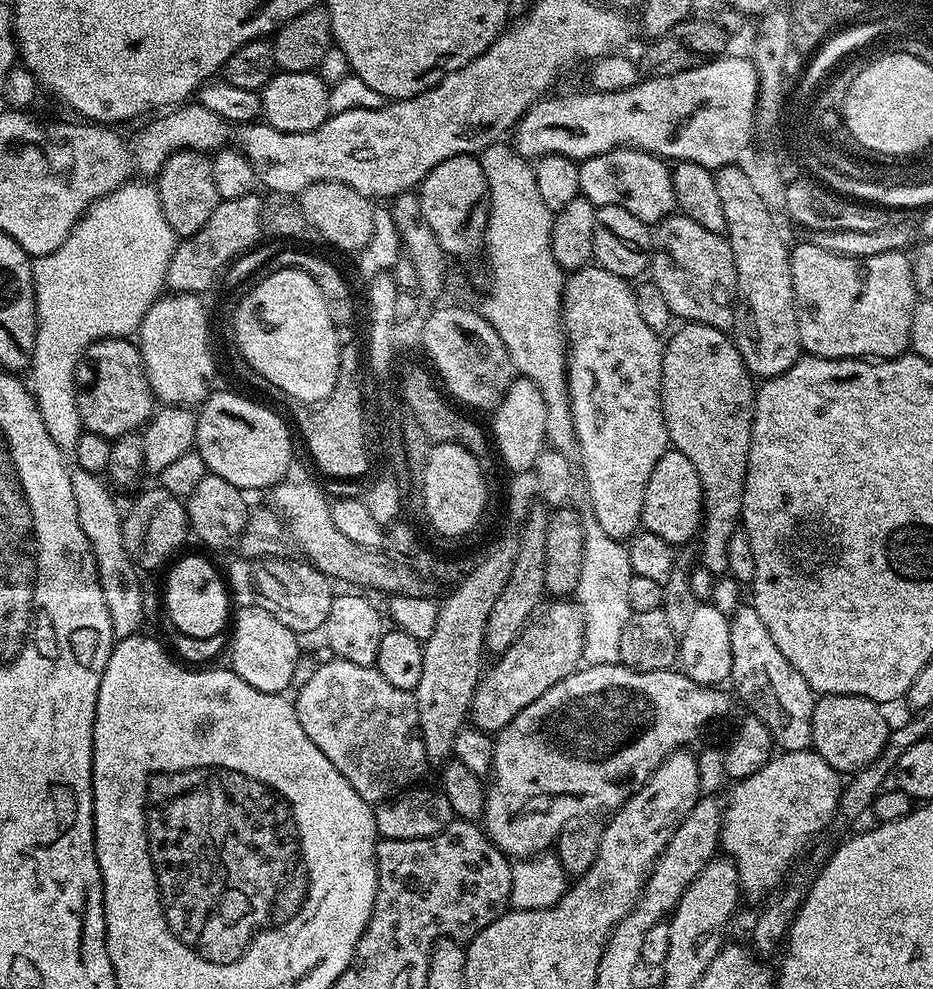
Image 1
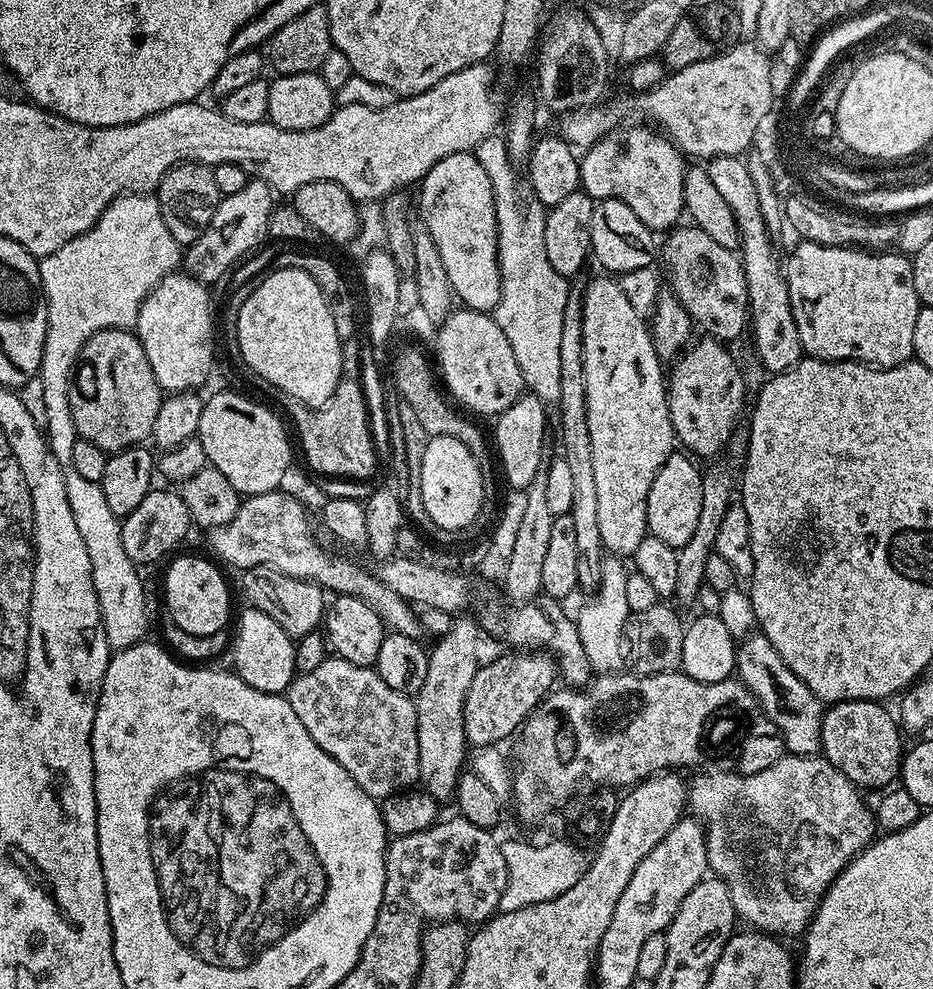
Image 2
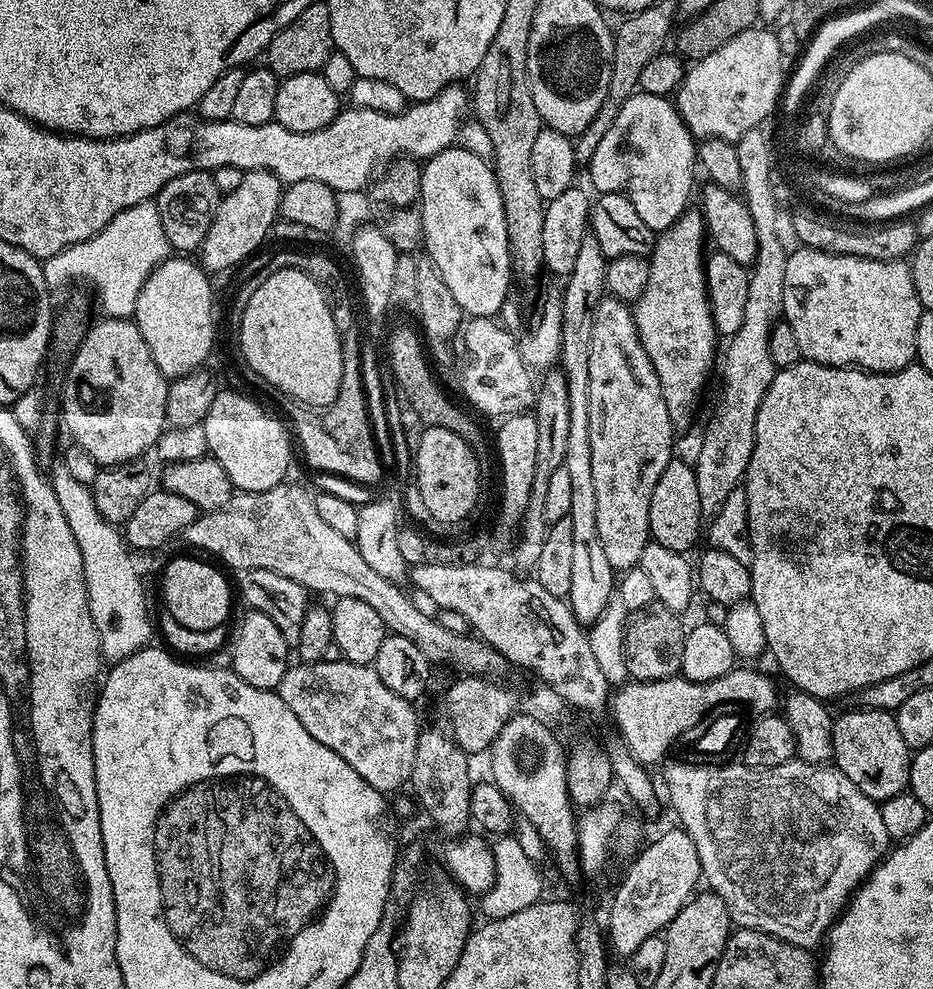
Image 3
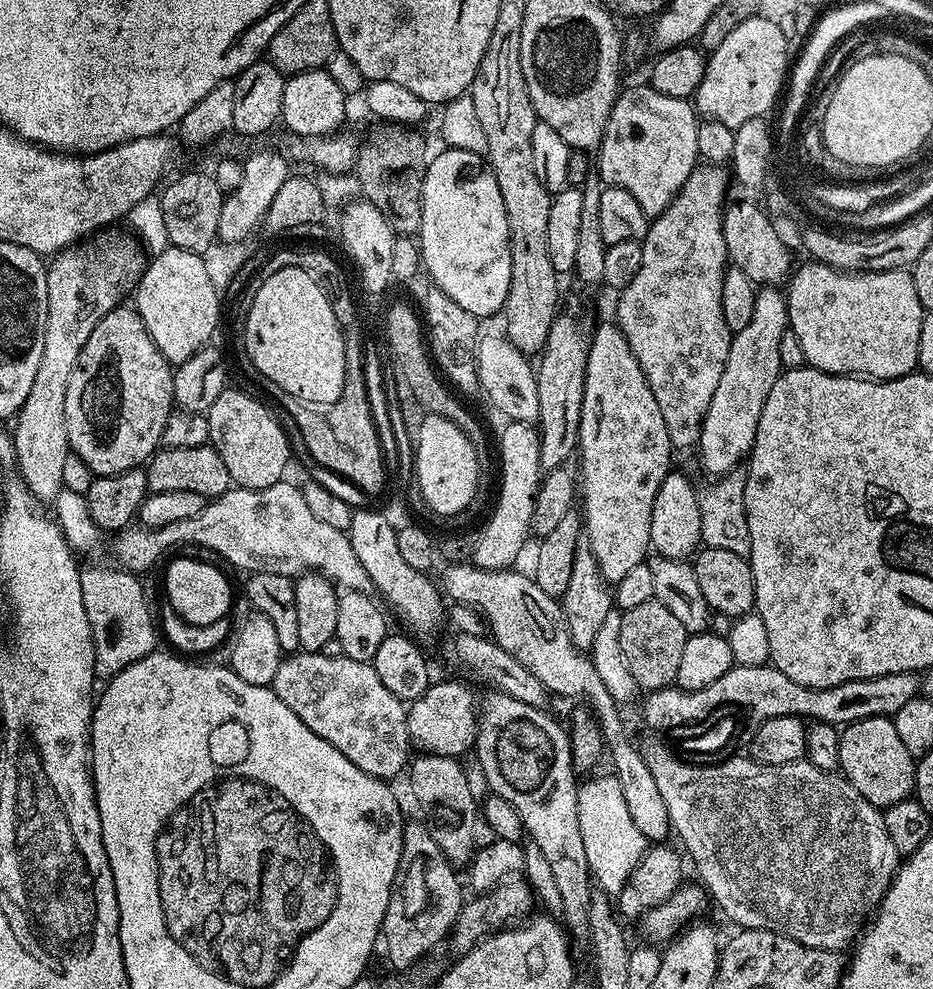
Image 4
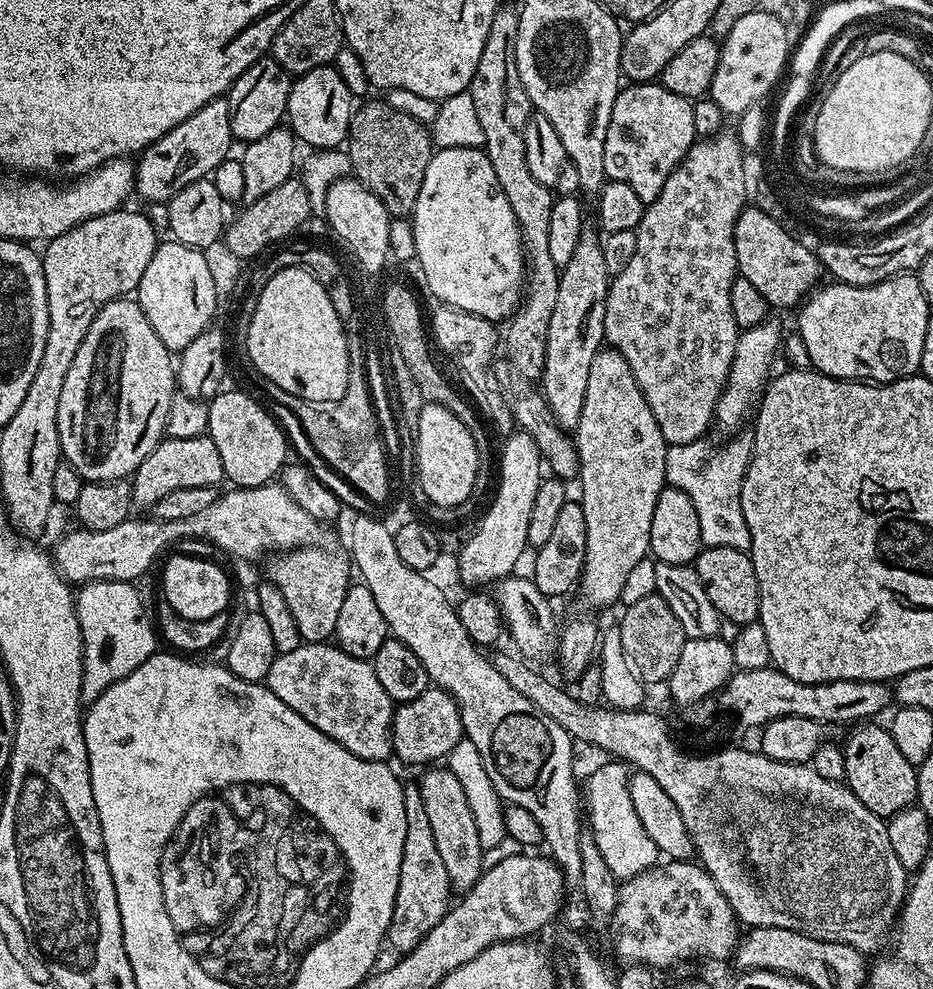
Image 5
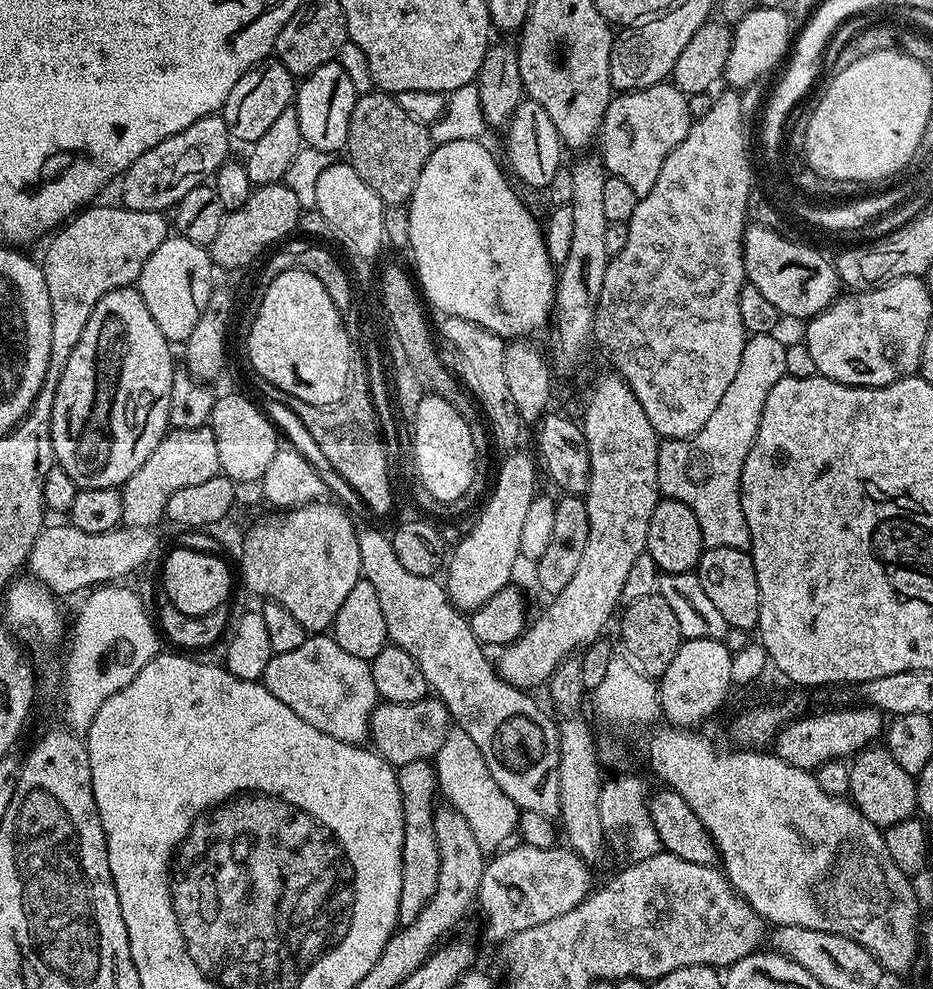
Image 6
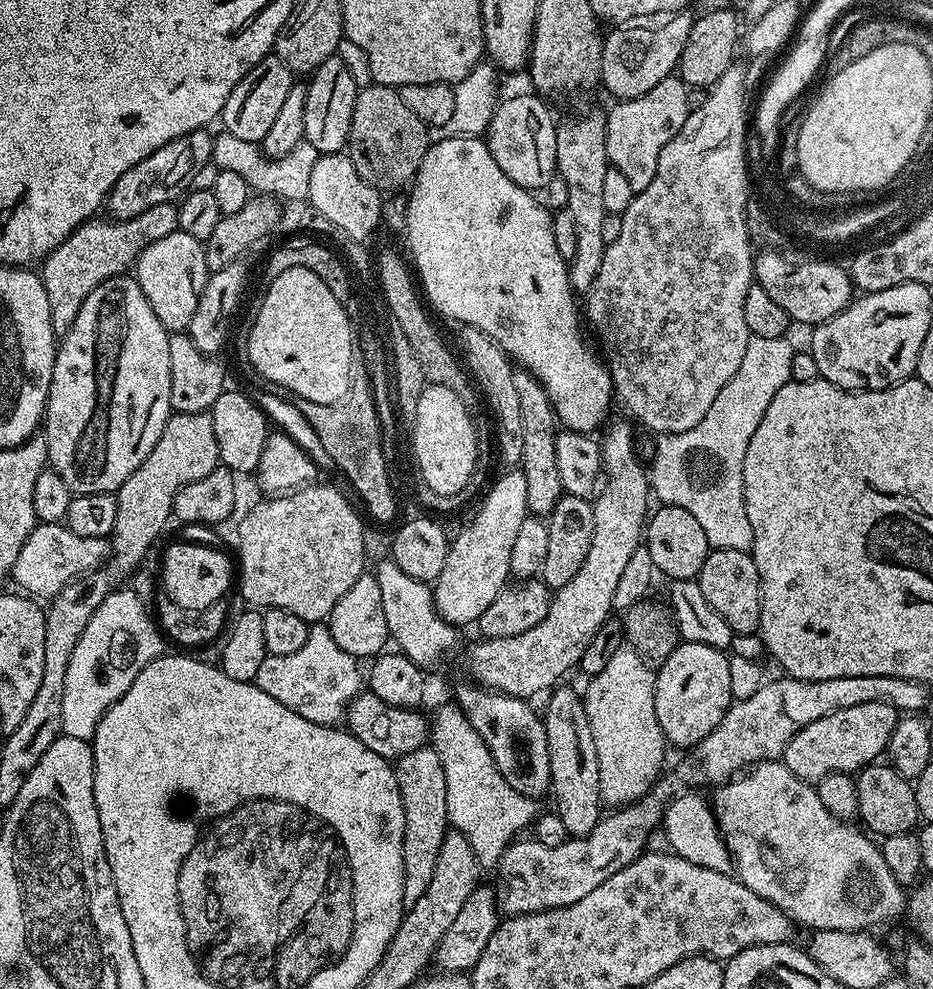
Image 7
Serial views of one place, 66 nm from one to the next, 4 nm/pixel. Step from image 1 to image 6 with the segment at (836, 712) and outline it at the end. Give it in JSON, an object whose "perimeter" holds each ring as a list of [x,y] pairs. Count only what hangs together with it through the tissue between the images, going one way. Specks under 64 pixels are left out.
{"perimeter":[[[869,746],[856,753],[848,769],[848,792],[856,809],[878,829],[886,829],[903,820],[913,819],[916,811],[916,778],[906,774],[884,746]]]}

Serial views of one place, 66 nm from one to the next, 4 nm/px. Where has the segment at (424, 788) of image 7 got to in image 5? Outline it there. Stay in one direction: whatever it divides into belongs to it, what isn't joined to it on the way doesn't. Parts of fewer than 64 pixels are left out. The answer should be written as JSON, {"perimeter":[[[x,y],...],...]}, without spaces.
{"perimeter":[[[405,787],[404,805],[406,843],[402,845],[402,870],[398,874],[398,894],[386,937],[387,943],[392,943],[400,954],[413,952],[428,937],[430,930],[434,930],[434,926],[442,922],[454,896],[450,874],[446,874],[446,865],[442,863],[438,845],[434,843],[434,833],[426,815],[426,806],[422,806],[419,787]]]}

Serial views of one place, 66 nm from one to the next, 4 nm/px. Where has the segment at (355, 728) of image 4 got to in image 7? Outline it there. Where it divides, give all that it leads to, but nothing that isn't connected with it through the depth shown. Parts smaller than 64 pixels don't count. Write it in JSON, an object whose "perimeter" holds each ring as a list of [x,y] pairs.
{"perimeter":[[[316,622],[309,627],[306,646],[302,646],[302,650],[297,650],[295,654],[268,656],[258,669],[254,683],[263,692],[270,694],[270,698],[278,698],[278,702],[282,702],[282,706],[294,710],[294,714],[302,714],[302,718],[315,724],[336,726],[347,717],[352,699],[360,695],[362,691],[362,668],[360,672],[360,668],[356,664],[359,664],[357,657],[346,654],[346,650],[342,650],[342,646],[338,646],[338,642],[334,642],[327,623]]]}

